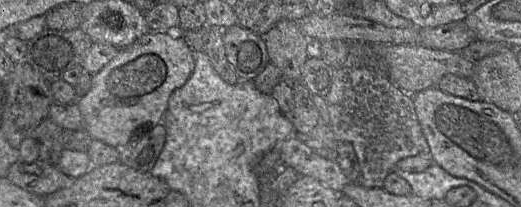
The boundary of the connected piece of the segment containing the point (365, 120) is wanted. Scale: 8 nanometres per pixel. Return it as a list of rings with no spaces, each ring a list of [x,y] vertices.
[[[343,66],[333,73],[331,89],[324,98],[330,127],[336,140],[349,141],[356,152],[361,168],[359,184],[366,188],[382,188],[384,179],[399,160],[410,156],[430,157],[430,147],[418,121],[412,96],[398,89],[386,77],[378,76],[366,67]]]

